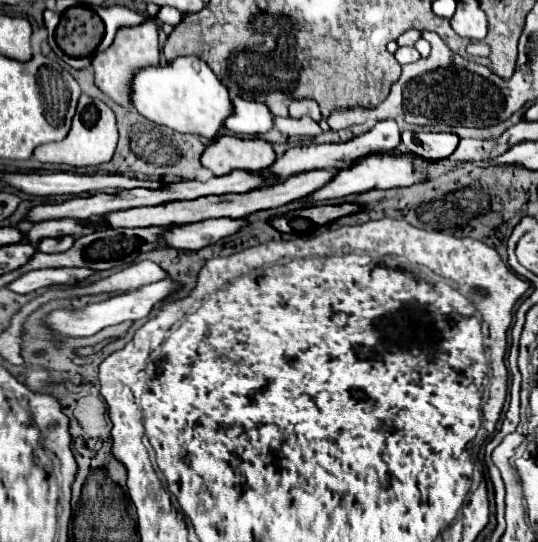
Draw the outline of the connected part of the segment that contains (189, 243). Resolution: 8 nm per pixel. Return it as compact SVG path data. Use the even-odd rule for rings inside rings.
M212 218L204 222L176 226L168 234L168 246L180 250L200 250L204 246L216 244L230 234L236 234L246 224L246 218Z

